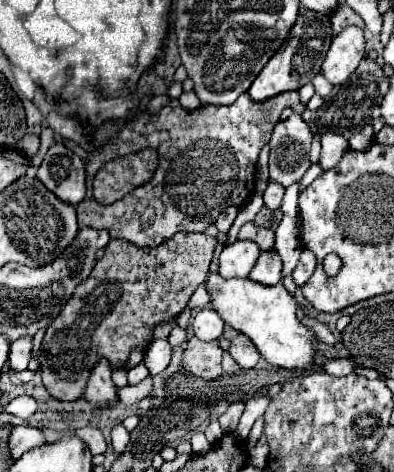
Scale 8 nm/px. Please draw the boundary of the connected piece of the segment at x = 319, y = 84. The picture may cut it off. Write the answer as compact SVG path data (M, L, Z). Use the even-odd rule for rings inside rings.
M322 74L316 75L316 77L312 79L312 83L315 92L324 98L328 97L333 89L333 85L330 84Z

